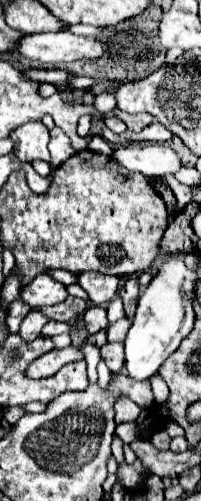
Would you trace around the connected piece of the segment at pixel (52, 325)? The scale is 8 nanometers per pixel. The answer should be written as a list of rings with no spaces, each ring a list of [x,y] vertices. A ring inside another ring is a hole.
[[[47,321],[47,323],[45,323],[45,327],[43,327],[43,331],[41,331],[41,335],[45,335],[45,337],[55,337],[55,335],[65,333],[65,331],[69,331],[69,325],[67,325],[67,323]]]

